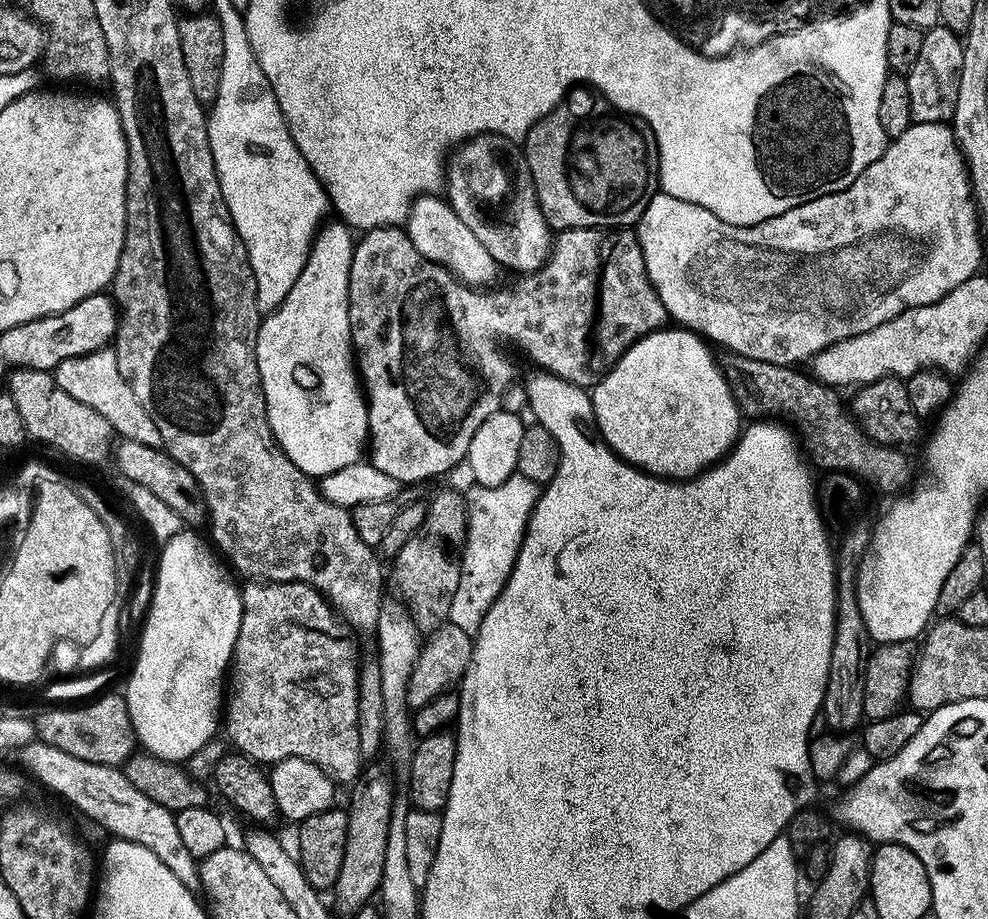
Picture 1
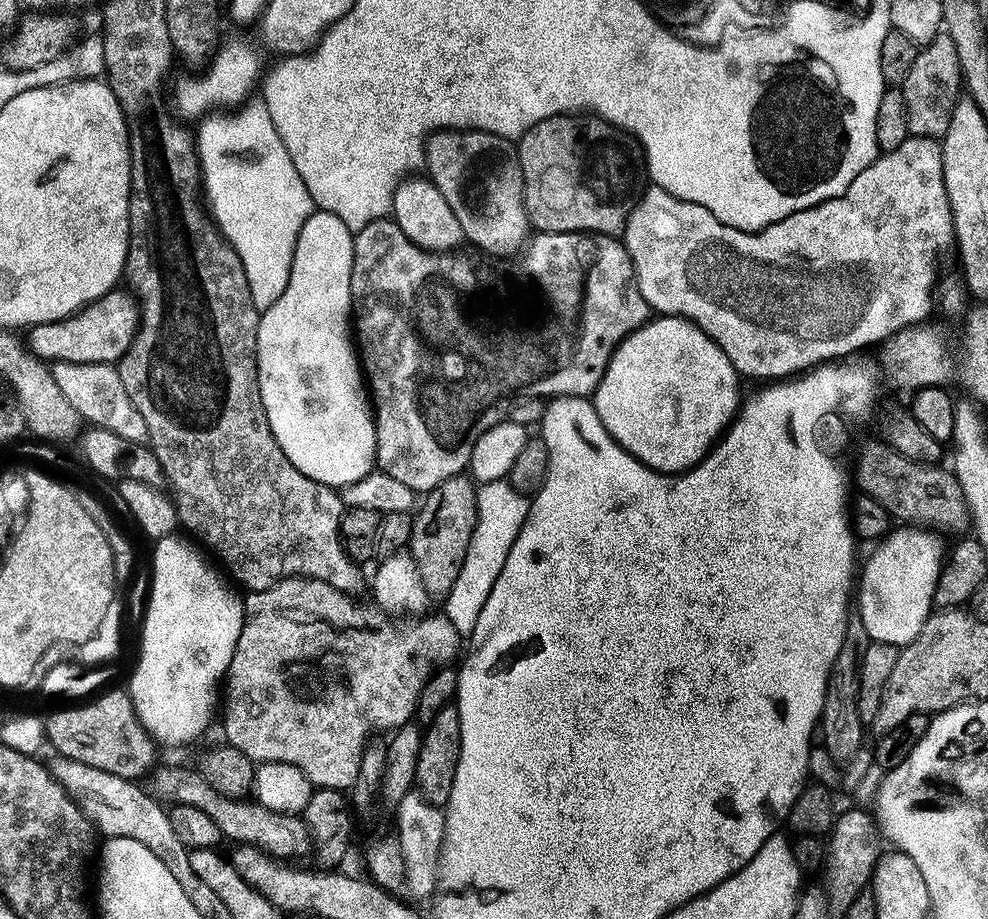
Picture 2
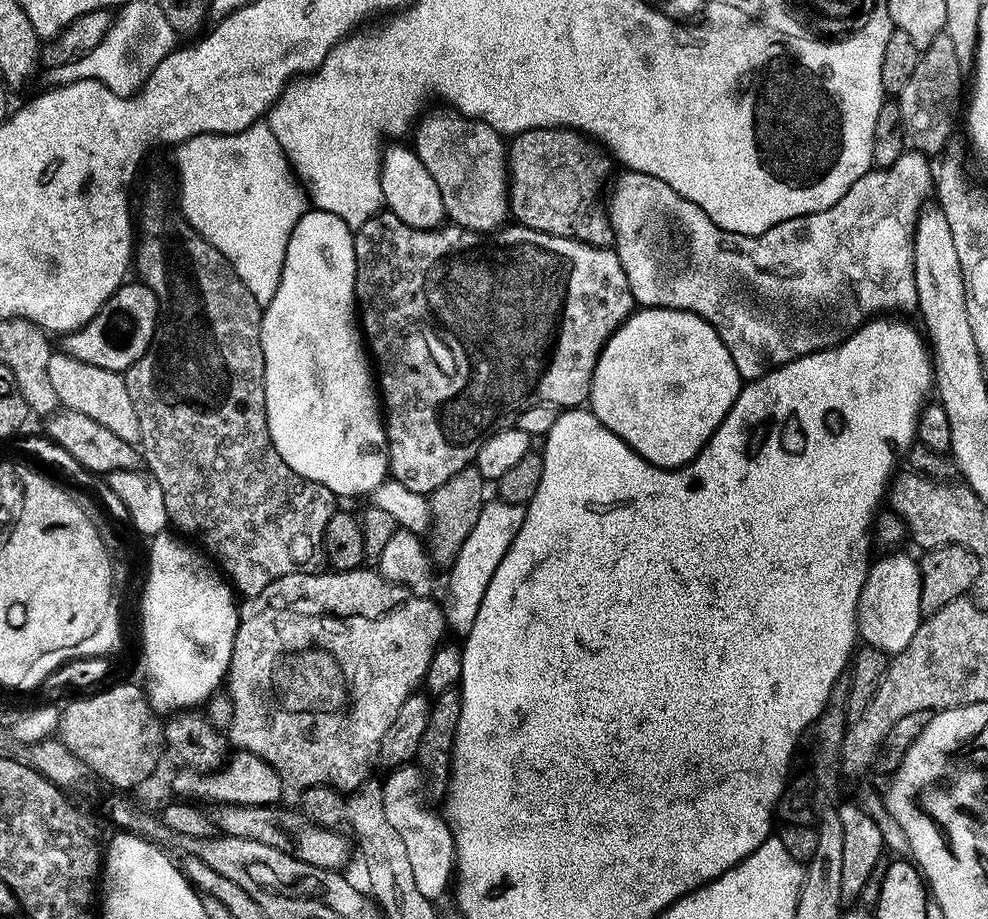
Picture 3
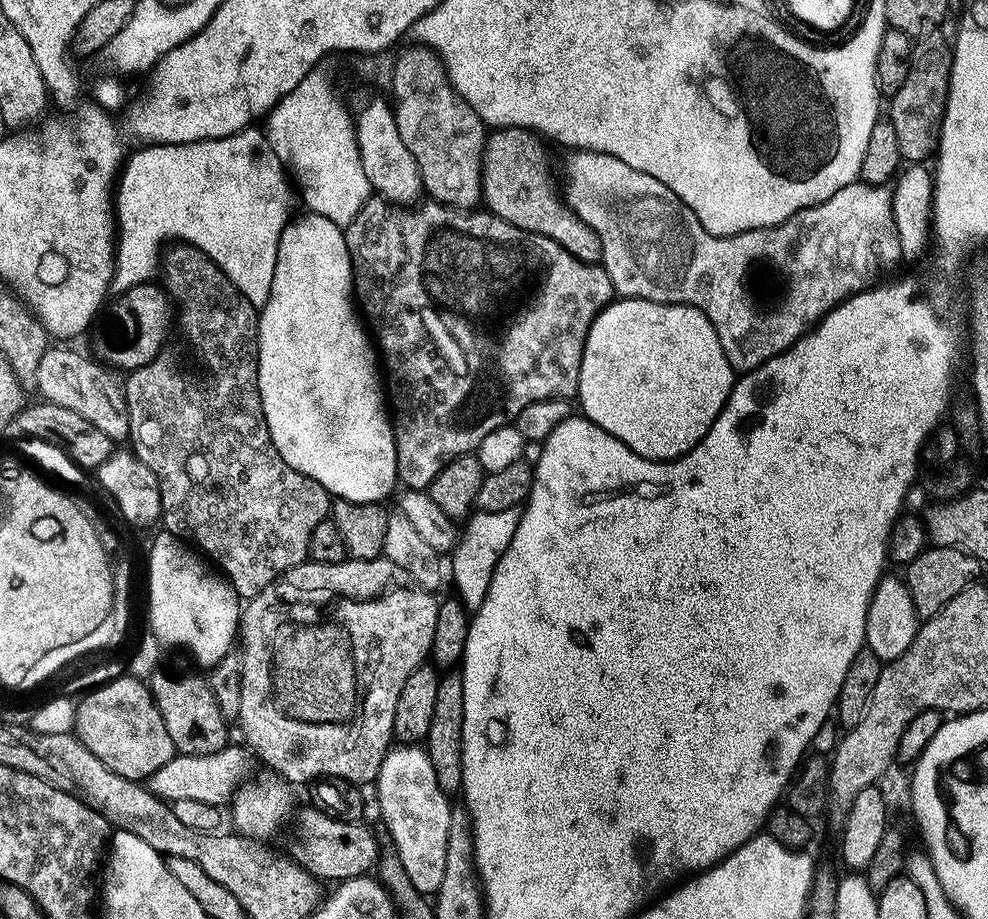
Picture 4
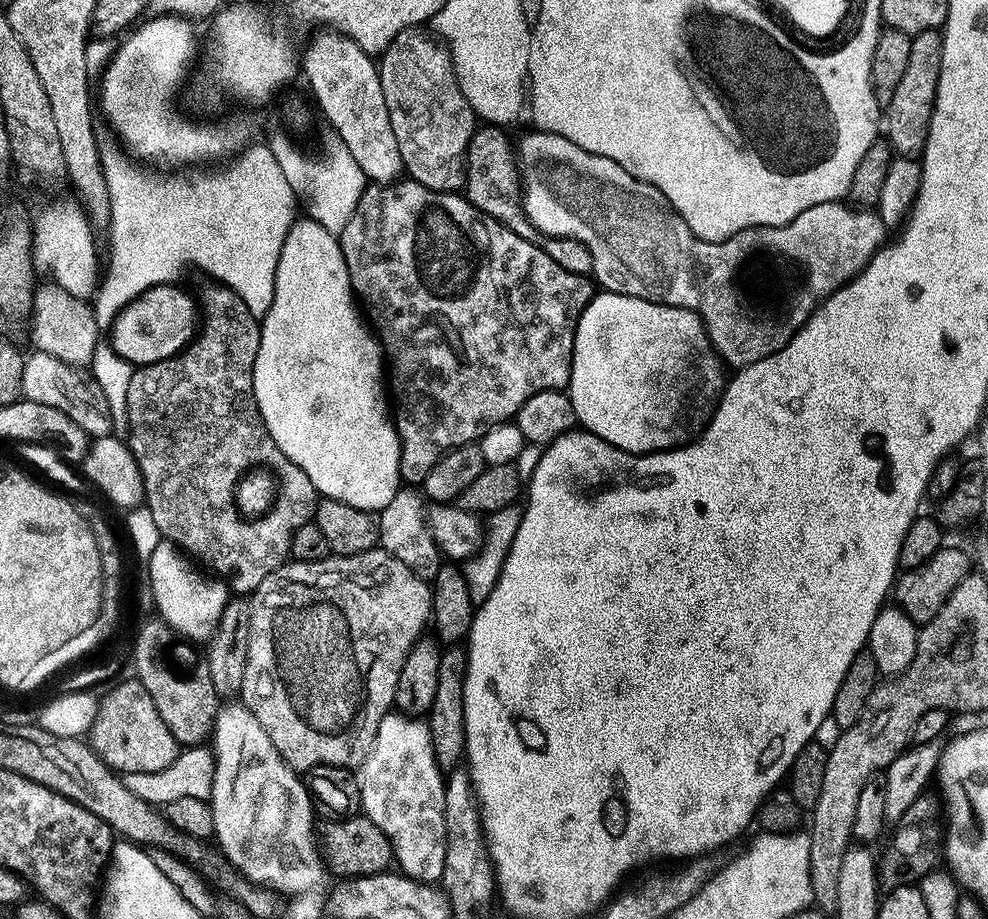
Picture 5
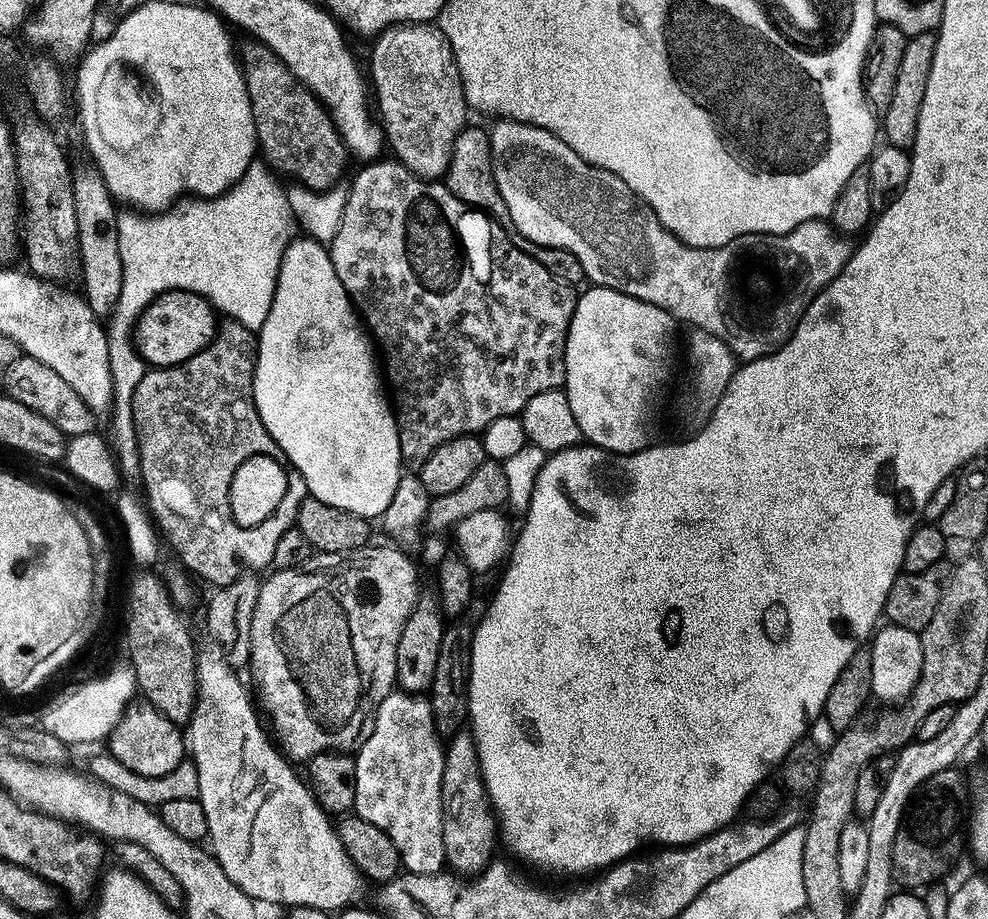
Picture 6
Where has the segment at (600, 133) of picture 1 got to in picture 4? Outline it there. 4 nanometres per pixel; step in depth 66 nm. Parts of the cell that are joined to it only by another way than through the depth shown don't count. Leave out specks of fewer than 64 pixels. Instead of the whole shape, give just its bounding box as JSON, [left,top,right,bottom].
[482,128,600,262]

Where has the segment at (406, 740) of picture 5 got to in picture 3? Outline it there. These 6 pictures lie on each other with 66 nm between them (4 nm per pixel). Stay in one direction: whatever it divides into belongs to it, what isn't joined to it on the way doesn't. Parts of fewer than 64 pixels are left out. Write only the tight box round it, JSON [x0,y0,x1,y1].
[383,766,456,902]

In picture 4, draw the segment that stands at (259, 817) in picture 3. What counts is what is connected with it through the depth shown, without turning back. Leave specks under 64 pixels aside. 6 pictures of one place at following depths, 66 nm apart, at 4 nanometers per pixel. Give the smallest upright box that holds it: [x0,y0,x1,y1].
[292,806,382,882]

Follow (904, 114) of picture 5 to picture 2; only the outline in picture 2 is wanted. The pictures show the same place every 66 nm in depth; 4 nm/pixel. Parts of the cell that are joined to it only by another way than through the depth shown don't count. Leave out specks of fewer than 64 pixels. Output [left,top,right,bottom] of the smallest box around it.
[900,32,963,138]

